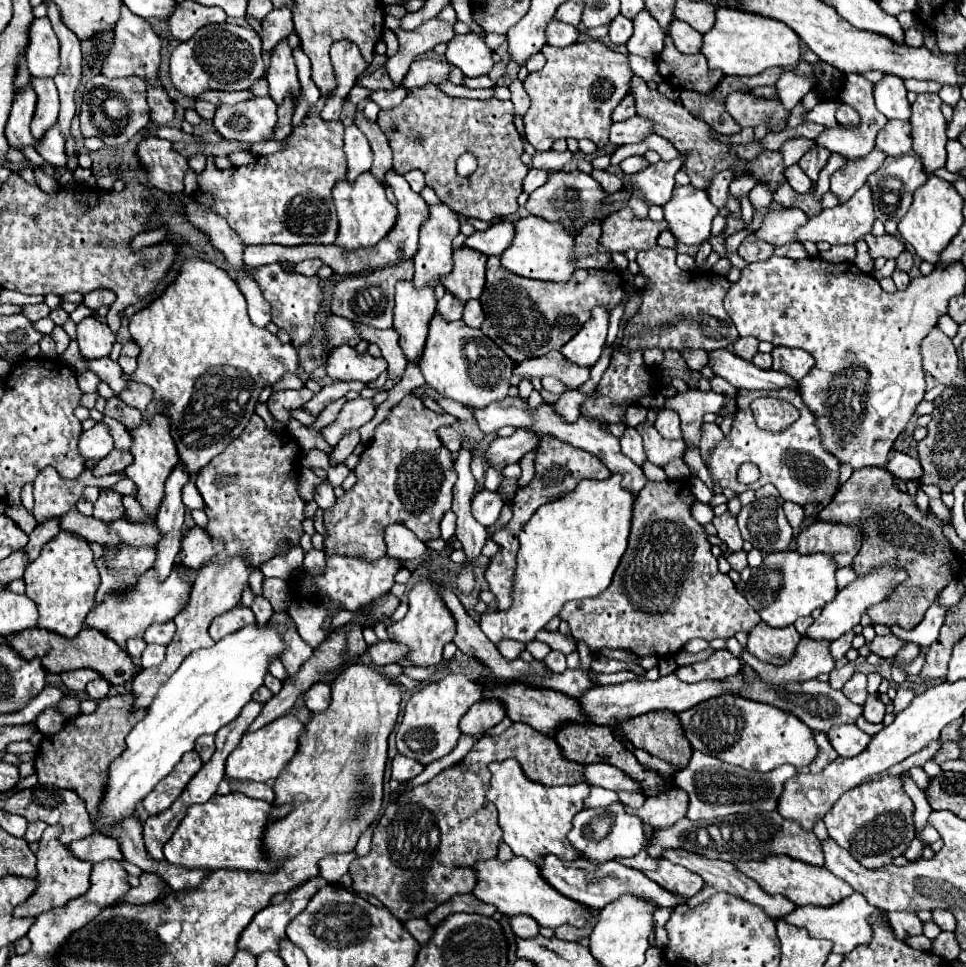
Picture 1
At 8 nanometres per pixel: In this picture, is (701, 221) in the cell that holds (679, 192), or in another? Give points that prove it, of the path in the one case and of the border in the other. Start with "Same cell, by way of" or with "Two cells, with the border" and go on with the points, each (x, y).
Same cell, by way of (687, 209)

